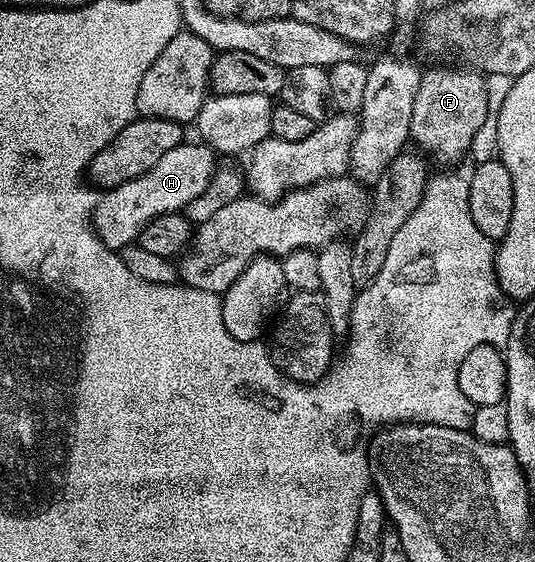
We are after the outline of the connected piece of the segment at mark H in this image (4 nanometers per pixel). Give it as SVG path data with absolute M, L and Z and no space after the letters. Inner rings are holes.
M184 140L177 148L165 152L165 156L161 156L161 160L157 160L149 172L99 194L91 224L95 227L96 236L108 248L118 252L124 246L132 245L154 218L186 211L190 202L197 200L197 196L207 190L209 180L215 174L217 155L210 146L195 142Z

